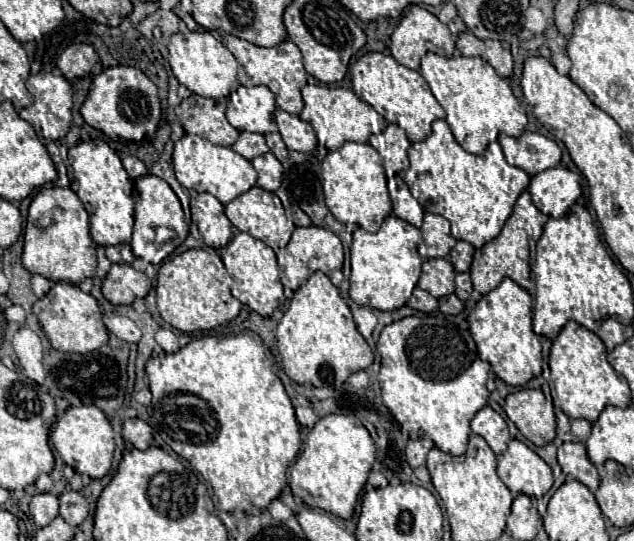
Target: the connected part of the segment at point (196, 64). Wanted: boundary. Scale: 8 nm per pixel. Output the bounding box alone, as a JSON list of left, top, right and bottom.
[167,31,239,97]

